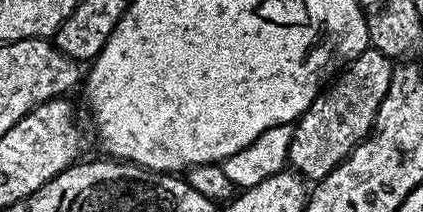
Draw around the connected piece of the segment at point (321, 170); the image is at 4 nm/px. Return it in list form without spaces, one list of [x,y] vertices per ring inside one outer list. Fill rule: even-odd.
[[[367,46],[349,61],[346,73],[331,86],[314,97],[310,109],[299,116],[293,125],[288,164],[299,176],[310,182],[323,180],[330,171],[349,156],[350,151],[370,135],[376,110],[388,94],[390,79],[395,70],[391,57]]]

